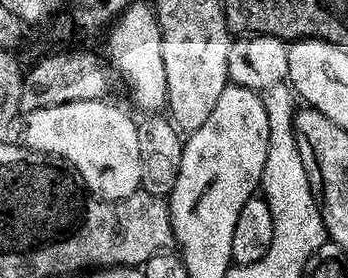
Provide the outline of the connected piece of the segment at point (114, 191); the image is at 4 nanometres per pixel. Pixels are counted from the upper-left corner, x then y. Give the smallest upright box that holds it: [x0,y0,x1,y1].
[25,100,142,202]

